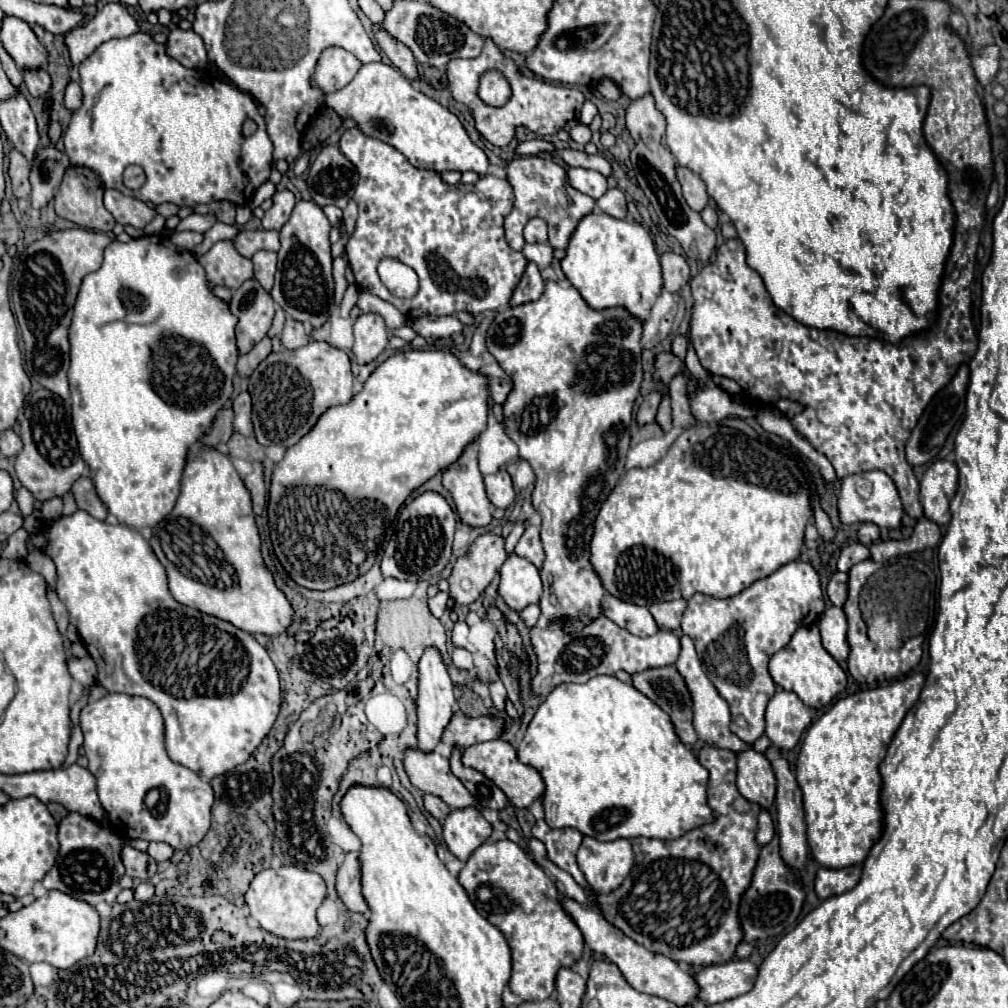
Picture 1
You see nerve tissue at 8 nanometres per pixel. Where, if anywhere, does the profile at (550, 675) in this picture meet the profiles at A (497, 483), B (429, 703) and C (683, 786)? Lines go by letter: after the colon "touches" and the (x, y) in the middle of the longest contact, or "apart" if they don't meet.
A: apart
B: apart
C: touches (579, 682)

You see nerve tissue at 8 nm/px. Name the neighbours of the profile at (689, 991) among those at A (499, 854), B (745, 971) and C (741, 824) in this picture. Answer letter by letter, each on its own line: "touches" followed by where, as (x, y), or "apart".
A: touches (574, 922)
B: touches (698, 987)
C: touches (636, 941)

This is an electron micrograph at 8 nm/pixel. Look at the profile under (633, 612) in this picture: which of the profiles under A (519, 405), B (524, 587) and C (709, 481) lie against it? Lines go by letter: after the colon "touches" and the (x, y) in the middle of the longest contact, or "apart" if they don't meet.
A: touches (602, 602)
B: apart
C: touches (626, 601)

